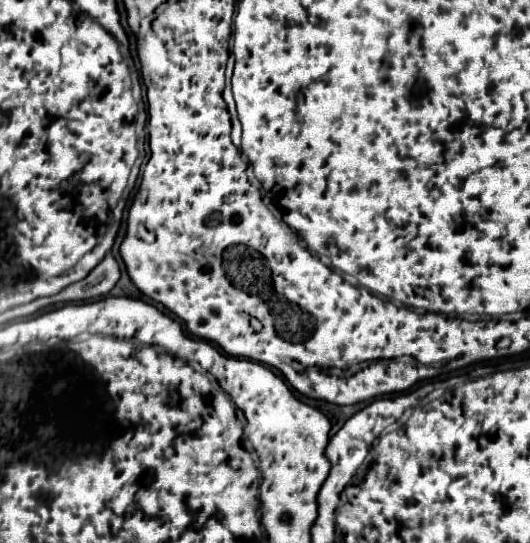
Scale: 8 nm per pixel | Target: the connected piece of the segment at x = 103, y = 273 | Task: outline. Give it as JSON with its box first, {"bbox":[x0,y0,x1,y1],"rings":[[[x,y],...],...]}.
{"bbox":[27,255,121,315],"rings":[[[107,255],[85,279],[69,285],[67,289],[63,289],[61,293],[57,295],[51,295],[51,297],[43,297],[43,299],[37,299],[31,303],[31,311],[27,311],[27,315],[33,315],[37,313],[39,309],[47,307],[47,305],[55,305],[55,303],[67,303],[67,301],[85,301],[85,299],[93,299],[93,297],[101,297],[105,293],[109,293],[115,283],[119,281],[121,277],[121,269],[119,269],[119,263],[113,255]]]}

